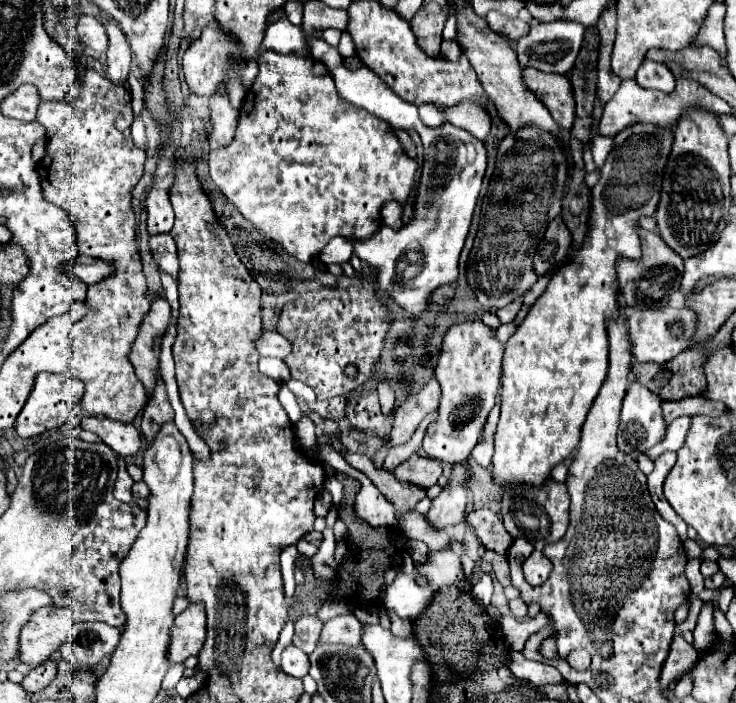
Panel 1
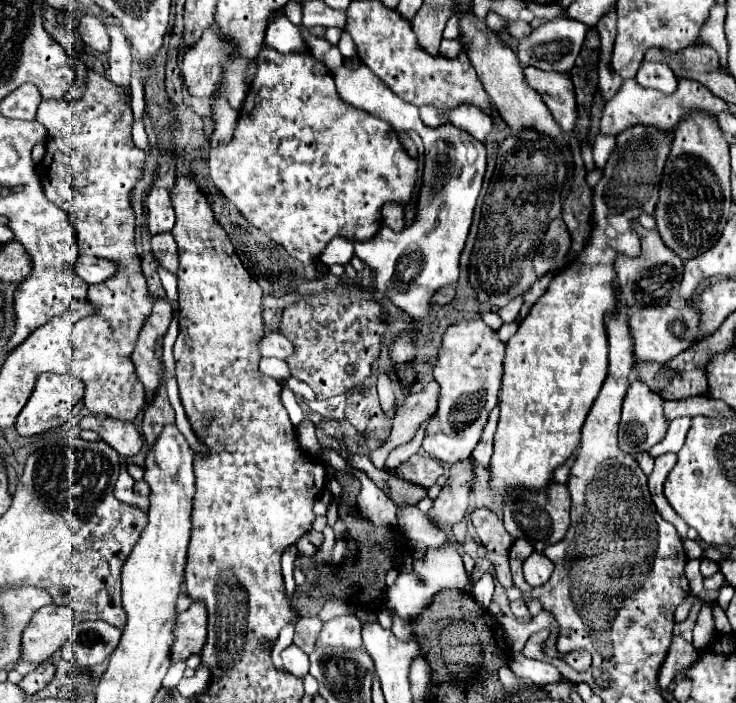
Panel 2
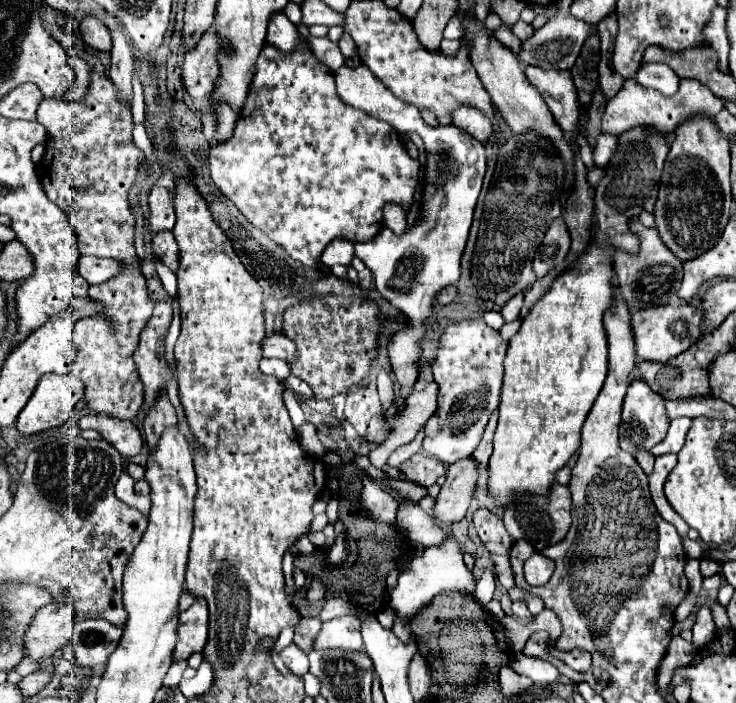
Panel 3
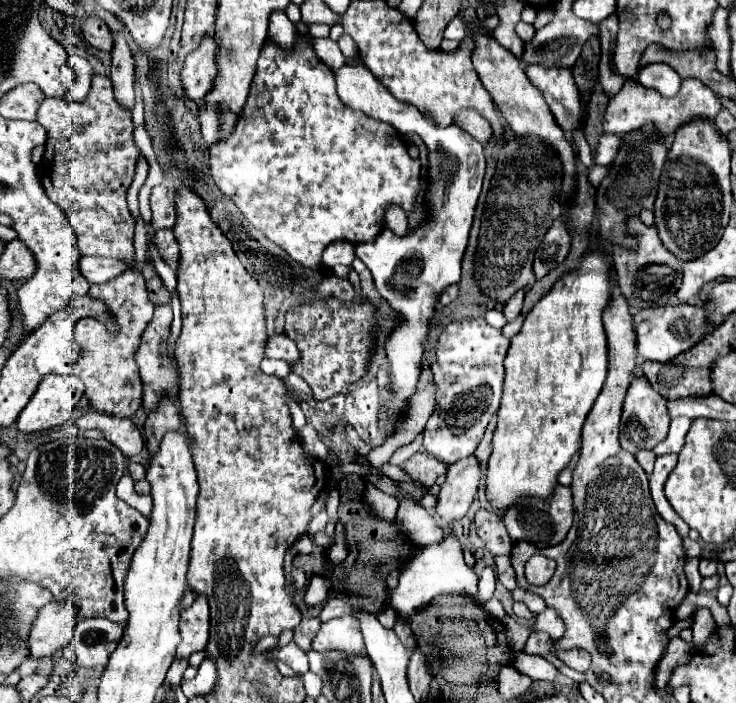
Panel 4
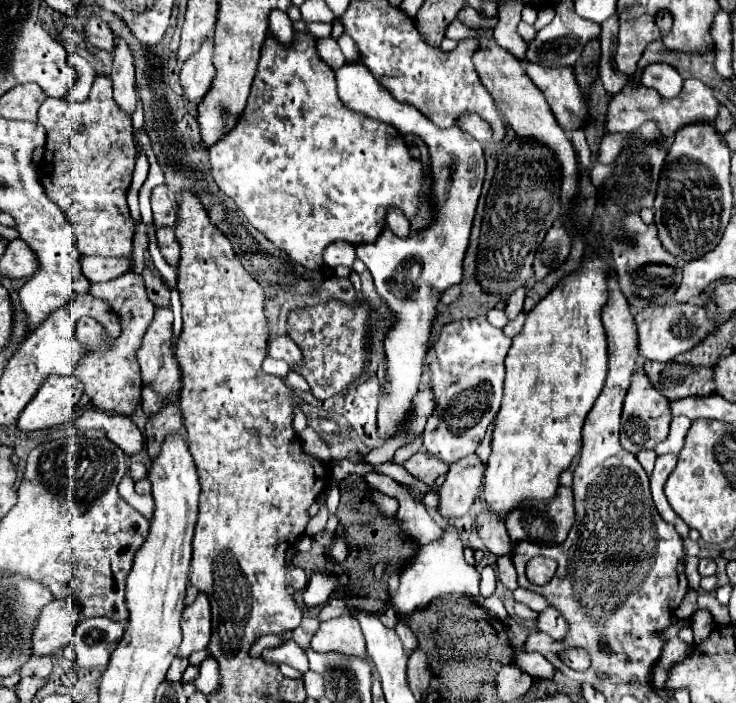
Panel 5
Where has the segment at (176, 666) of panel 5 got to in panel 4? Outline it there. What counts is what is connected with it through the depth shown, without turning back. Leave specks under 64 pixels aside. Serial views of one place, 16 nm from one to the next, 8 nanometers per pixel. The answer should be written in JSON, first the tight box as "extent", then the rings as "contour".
{"extent":[164,659,188,686],"contour":[[[175,659],[164,679],[165,684],[170,684],[170,686],[173,686],[174,684],[179,684],[183,678],[183,673],[188,667],[188,660],[182,659],[178,660]]]}

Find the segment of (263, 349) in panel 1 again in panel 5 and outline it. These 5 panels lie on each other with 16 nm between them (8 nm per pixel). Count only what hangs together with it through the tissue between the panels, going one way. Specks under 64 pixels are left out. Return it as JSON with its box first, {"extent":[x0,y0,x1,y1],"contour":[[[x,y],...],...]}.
{"extent":[268,336,304,368],"contour":[[[278,336],[278,338],[270,340],[270,344],[268,344],[268,356],[288,362],[292,368],[294,368],[294,366],[300,366],[302,360],[304,360],[300,348],[298,348],[298,346],[294,344],[294,340],[288,338],[288,336]]]}

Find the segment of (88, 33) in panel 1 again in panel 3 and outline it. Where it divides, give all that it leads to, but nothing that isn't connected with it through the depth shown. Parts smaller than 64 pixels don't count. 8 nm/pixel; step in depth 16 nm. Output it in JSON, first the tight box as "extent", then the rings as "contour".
{"extent":[80,16,112,53],"contour":[[[86,16],[82,20],[80,26],[80,34],[84,38],[84,42],[98,53],[108,52],[108,48],[112,48],[112,40],[108,36],[108,28],[106,24],[96,18],[96,16]]]}

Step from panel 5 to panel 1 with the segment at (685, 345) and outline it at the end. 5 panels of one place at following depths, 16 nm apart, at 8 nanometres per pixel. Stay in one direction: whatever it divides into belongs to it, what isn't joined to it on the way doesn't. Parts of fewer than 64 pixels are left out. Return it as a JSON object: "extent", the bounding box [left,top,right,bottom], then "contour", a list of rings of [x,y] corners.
{"extent":[628,308,696,364],"contour":[[[648,308],[648,310],[636,310],[628,316],[628,332],[632,338],[632,356],[638,362],[658,362],[666,364],[680,352],[684,352],[690,346],[690,340],[696,332],[696,312],[690,308]]]}

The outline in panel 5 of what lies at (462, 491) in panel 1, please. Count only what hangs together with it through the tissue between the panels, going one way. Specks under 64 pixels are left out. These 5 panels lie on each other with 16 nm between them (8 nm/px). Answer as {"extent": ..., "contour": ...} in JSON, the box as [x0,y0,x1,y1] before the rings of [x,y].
{"extent":[438,454,484,520],"contour":[[[478,454],[466,456],[454,464],[450,464],[450,472],[446,474],[446,482],[440,488],[440,506],[438,514],[444,520],[456,520],[466,514],[472,502],[480,494],[484,476],[484,464]]]}

